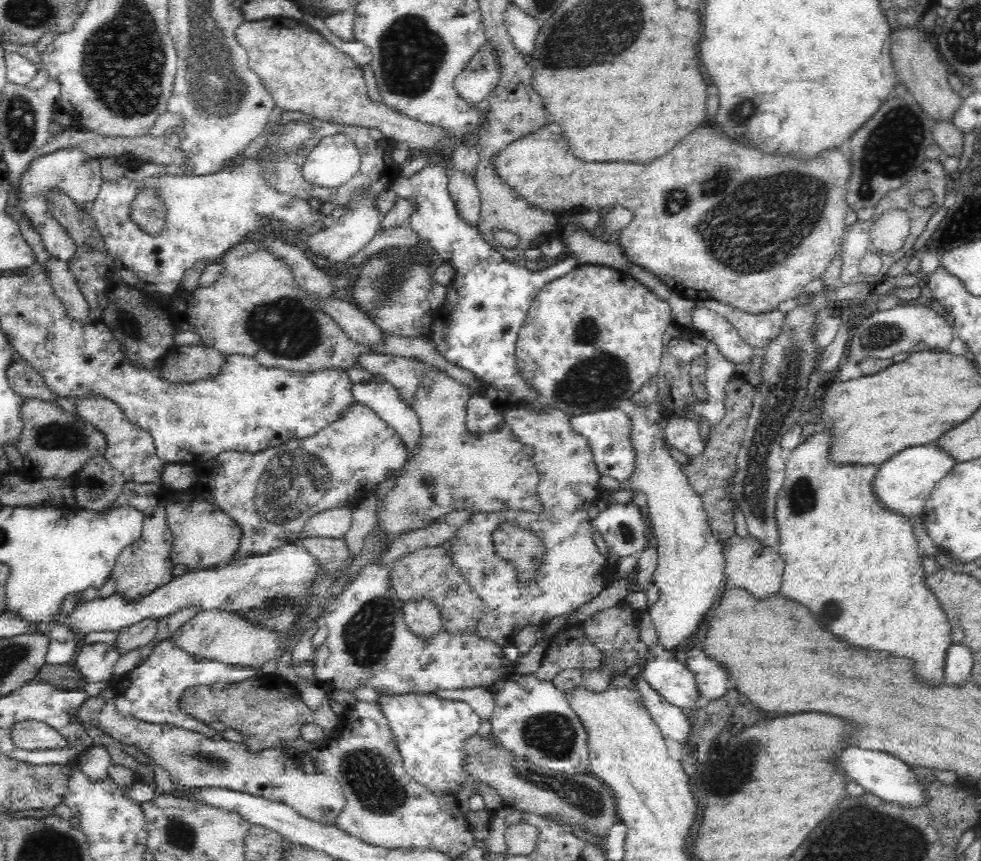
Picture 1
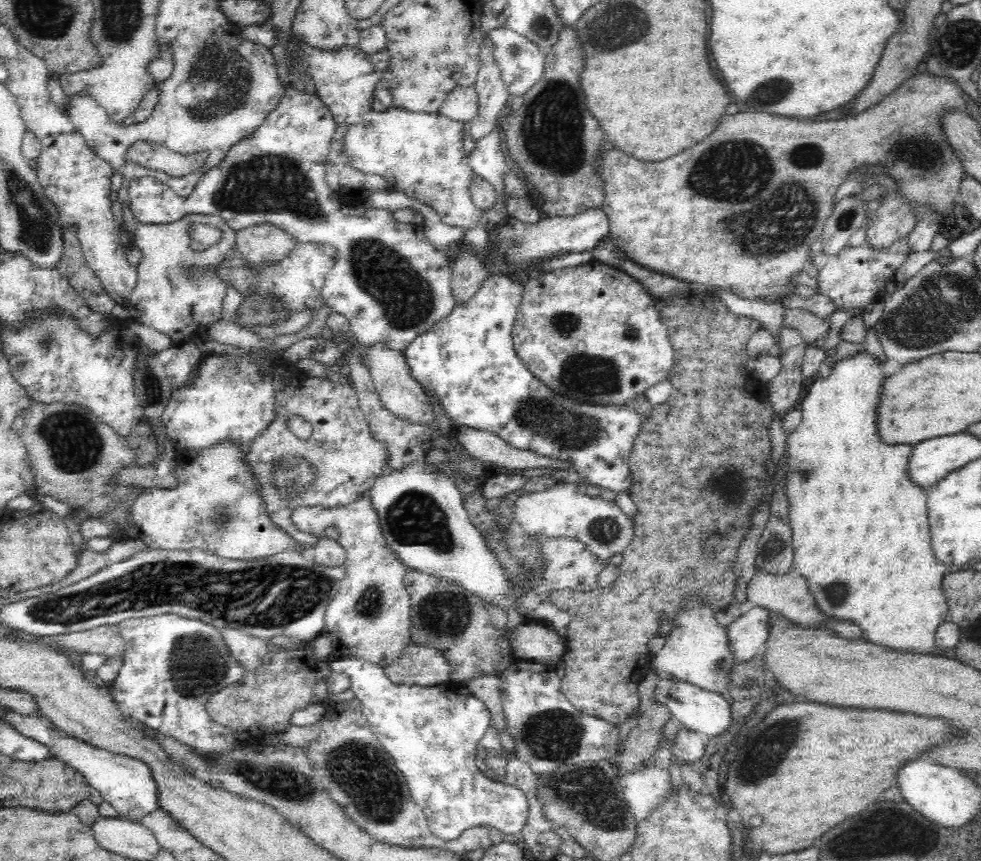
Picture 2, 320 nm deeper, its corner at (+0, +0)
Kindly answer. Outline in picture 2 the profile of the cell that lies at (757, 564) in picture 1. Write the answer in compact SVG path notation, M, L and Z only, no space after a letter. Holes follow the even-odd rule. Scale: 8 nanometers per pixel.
M757 568L754 576L748 582L746 598L750 602L754 602L756 606L768 611L773 610L778 612L782 617L786 617L788 620L799 625L815 627L820 623L826 623L828 627L832 627L832 629L840 632L840 637L860 638L860 632L856 632L856 628L852 628L852 622L841 622L840 620L833 620L823 616L816 608L815 601L808 587L807 580L794 572L772 574Z

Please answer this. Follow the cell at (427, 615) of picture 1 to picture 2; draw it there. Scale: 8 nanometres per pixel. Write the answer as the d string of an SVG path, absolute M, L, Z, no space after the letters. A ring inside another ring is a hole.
M411 642L394 664L384 668L384 672L395 684L432 687L450 680L449 664L442 651L416 642Z

